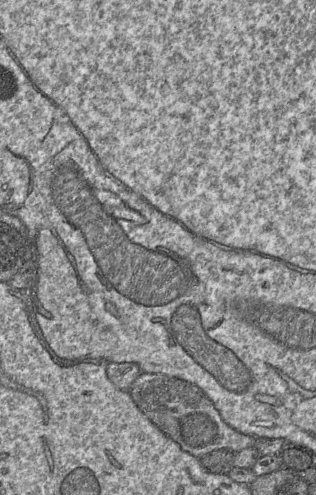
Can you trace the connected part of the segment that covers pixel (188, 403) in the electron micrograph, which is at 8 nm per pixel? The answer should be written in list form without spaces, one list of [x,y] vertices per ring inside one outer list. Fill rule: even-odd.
[[[141,373],[129,393],[143,414],[182,450],[201,457],[219,449],[238,452],[253,447],[256,438],[242,434],[224,422],[211,400],[196,385],[164,374]]]

